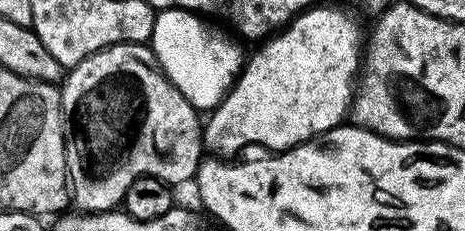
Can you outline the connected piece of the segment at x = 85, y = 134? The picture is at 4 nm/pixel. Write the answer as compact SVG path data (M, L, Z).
M124 43L111 45L108 49L89 55L63 77L61 81L61 104L63 106L63 139L67 142L67 179L69 182L69 201L80 213L109 213L118 210L123 203L123 196L129 191L131 184L139 177L155 177L164 185L178 187L182 181L190 182L199 170L199 162L204 160L203 143L204 122L195 106L190 105L181 95L181 91L163 74L159 60L155 57L150 44Z

